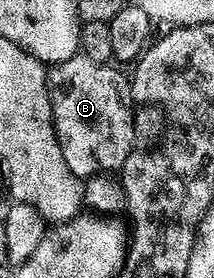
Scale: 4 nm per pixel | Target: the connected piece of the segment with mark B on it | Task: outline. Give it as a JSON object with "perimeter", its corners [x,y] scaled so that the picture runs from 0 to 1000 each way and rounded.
{"perimeter":[[[379,187],[294,223],[248,227],[229,241],[215,313],[234,320],[252,482],[271,493],[280,547],[299,547],[299,590],[336,604],[360,640],[397,647],[472,629],[481,619],[565,615],[579,576],[636,522],[636,500],[626,500],[631,385],[598,335],[598,281],[547,248],[565,252],[547,234],[453,223]]]}

